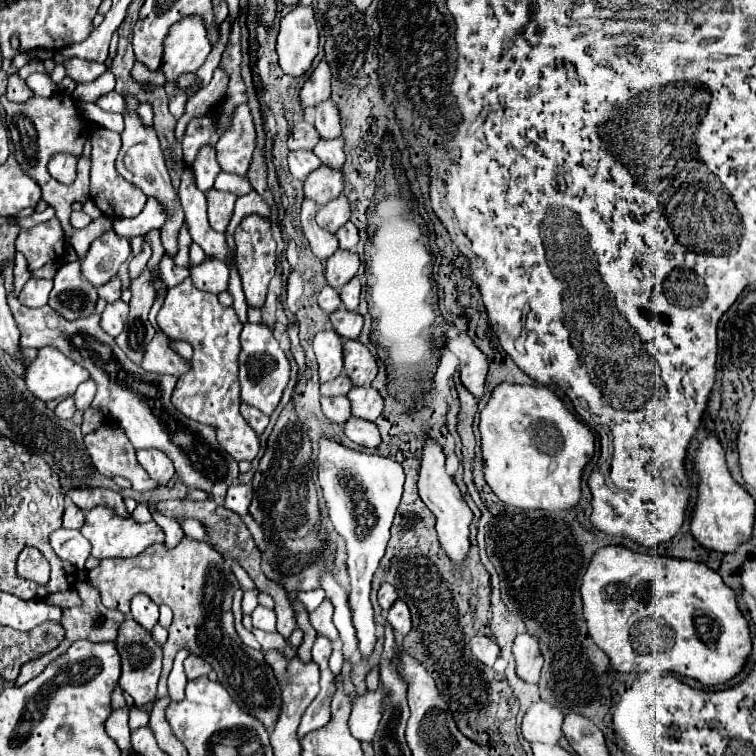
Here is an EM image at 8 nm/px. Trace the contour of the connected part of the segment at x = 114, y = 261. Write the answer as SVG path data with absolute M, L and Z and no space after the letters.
M112 229L100 235L92 245L88 255L82 259L80 273L94 287L108 283L118 267L130 257L130 243L124 237L118 237Z

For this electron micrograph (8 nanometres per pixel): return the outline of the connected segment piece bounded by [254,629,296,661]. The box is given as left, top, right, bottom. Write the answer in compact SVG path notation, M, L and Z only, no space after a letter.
M254 629L254 637L256 641L262 645L262 651L280 651L284 653L284 657L290 661L294 657L294 649L284 641L284 637L280 633L266 633L266 631L260 631L260 629Z

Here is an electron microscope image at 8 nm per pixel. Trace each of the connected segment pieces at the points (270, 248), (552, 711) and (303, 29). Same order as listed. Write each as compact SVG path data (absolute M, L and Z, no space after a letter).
M256 213L244 217L234 233L234 241L236 241L236 265L238 265L238 271L242 277L246 301L248 301L248 305L262 307L266 301L268 283L276 273L276 241L272 237L270 219L256 215Z
M536 701L522 717L522 735L526 741L542 741L556 745L562 737L560 723L562 713L554 705L546 701Z
M296 5L280 21L276 41L278 63L286 75L300 77L318 55L318 25L312 7Z

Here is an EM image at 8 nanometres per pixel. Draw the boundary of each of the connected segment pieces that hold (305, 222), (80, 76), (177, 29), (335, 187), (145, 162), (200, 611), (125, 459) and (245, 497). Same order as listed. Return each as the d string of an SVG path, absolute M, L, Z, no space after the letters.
M304 201L302 211L300 211L300 223L302 223L304 237L308 239L310 249L318 259L328 259L330 255L338 251L338 239L332 233L320 229L314 221L314 215L316 215L316 205L312 201Z
M70 57L64 61L66 75L76 81L76 83L92 83L96 81L102 73L106 73L104 63L94 63L94 61L82 61L76 57Z
M190 15L190 17L180 19L178 23L174 23L170 27L170 33L164 39L164 57L162 57L162 67L160 69L164 71L164 77L166 77L164 89L166 89L166 95L168 95L170 113L176 119L182 115L184 103L188 99L188 95L178 87L178 77L184 75L184 73L196 73L202 67L202 63L206 61L210 49L212 49L212 45L210 45L210 39L208 39L208 31L206 31L204 19L200 15Z
M318 167L304 181L304 197L312 199L316 205L326 205L342 193L342 171Z
M124 95L124 103L126 103L124 131L122 131L122 147L120 147L120 153L118 153L118 159L116 159L116 171L128 183L136 185L144 195L154 195L160 201L166 201L166 209L170 209L174 213L174 217L170 217L170 221L160 231L162 231L162 245L164 245L166 253L174 257L176 251L178 251L178 245L176 245L178 231L180 231L180 227L184 223L184 213L182 213L182 207L180 207L180 201L178 201L178 193L174 191L174 187L170 183L170 175L168 175L166 161L164 161L164 151L160 147L160 141L156 137L154 127L144 125L140 115L136 113L140 101L134 95Z
M184 537L174 551L168 551L162 543L154 543L130 559L102 559L100 565L88 573L88 579L100 591L102 605L124 615L128 615L130 601L138 593L148 595L156 605L168 605L174 611L174 623L168 629L168 641L162 649L164 659L156 699L146 705L136 705L138 709L150 713L154 703L168 695L166 679L172 669L172 661L176 653L186 647L192 653L204 657L212 669L216 669L218 681L228 689L230 697L242 711L258 719L268 731L276 725L282 709L282 695L276 675L266 663L262 651L246 647L234 629L230 605L232 595L240 585L230 565L224 563L222 555L216 553L216 549L212 549L208 543L192 541L190 537Z
M104 421L96 431L84 435L84 443L94 467L102 475L126 477L136 491L148 491L156 487L150 485L144 469L140 469L136 461L136 449L120 425Z
M238 483L238 485L230 485L228 495L224 499L224 507L232 509L238 515L246 515L248 513L248 505L250 505L253 498L254 490L251 483Z

